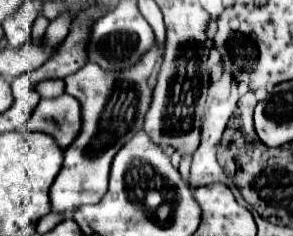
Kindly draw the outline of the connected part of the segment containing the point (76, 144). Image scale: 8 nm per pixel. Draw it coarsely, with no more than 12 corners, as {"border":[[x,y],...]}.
{"border":[[157,47],[129,71],[63,79],[83,131],[51,185],[53,213],[107,193],[115,153],[151,103]]}

